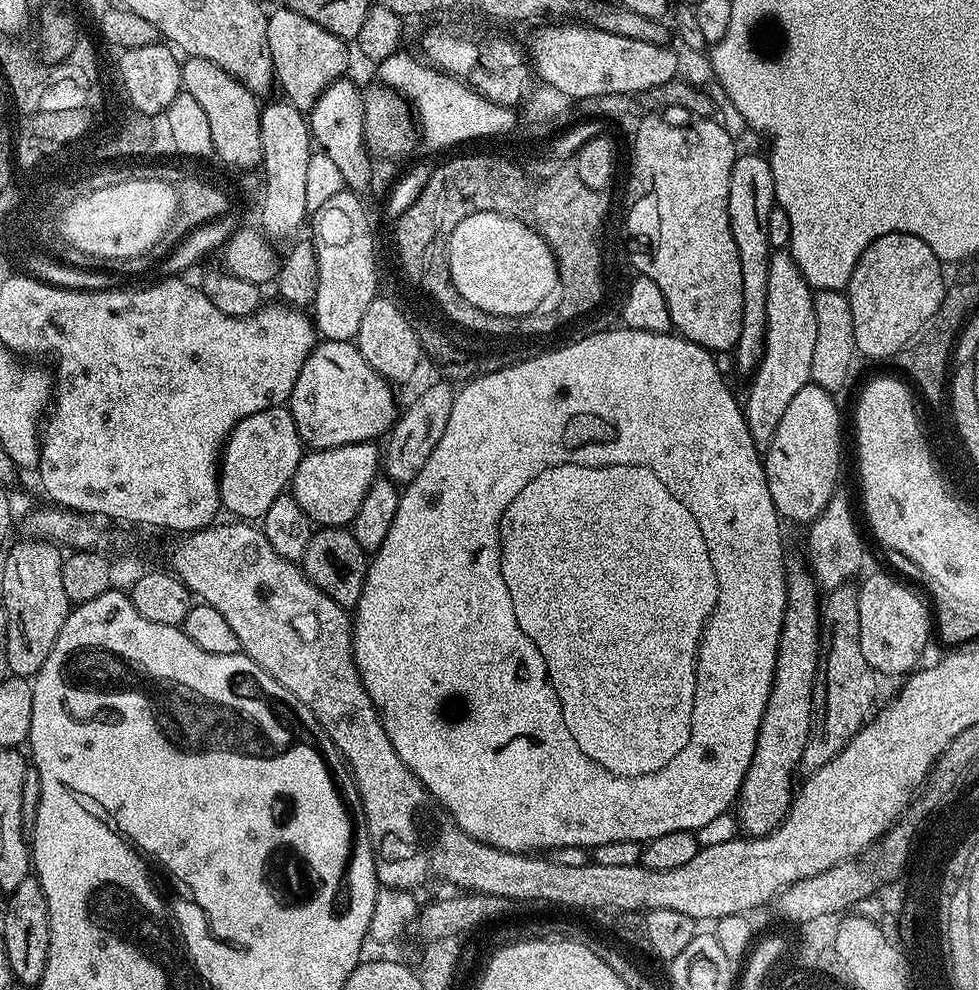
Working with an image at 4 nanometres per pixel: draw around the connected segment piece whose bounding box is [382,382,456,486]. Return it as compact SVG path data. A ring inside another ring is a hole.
M436 382L397 415L392 431L383 441L384 448L382 444L382 472L393 484L403 486L418 478L418 470L426 466L426 458L434 454L434 446L438 446L442 434L446 434L446 422L450 422L450 410L455 397L453 385Z

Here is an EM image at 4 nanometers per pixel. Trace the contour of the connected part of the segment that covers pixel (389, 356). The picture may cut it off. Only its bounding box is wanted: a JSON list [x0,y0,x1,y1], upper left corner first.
[354,294,422,386]

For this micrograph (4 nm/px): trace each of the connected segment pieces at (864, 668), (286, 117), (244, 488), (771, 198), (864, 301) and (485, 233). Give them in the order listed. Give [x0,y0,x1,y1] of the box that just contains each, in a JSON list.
[[800,582,878,774],[258,98,314,241],[218,407,302,522],[730,152,777,374],[846,231,946,360],[447,212,558,318]]

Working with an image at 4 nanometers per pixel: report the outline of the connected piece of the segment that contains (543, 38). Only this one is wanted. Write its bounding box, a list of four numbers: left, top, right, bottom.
[526,22,679,102]

